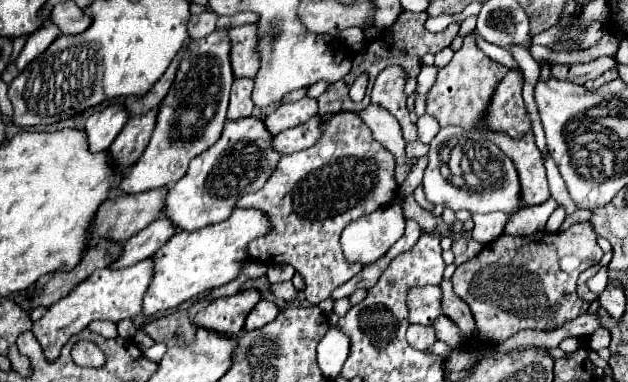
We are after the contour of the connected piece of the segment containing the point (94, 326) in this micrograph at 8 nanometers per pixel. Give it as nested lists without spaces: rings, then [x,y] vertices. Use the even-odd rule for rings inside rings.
[[[99,320],[99,322],[91,322],[89,330],[95,334],[101,334],[105,338],[115,338],[117,336],[117,324],[109,322],[109,320]]]

